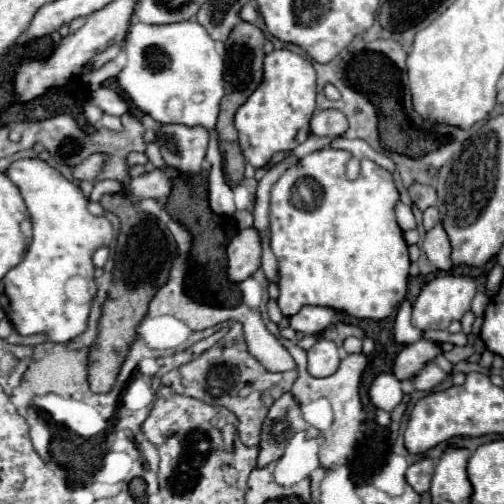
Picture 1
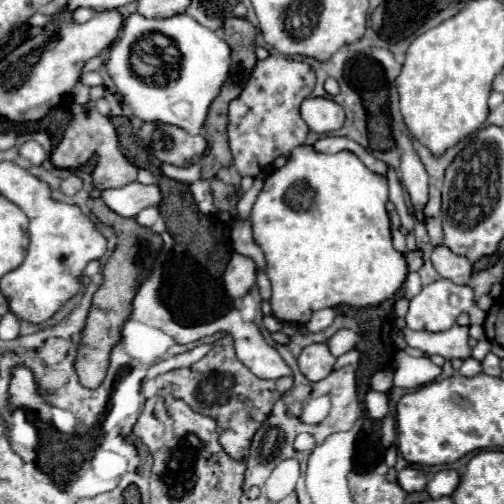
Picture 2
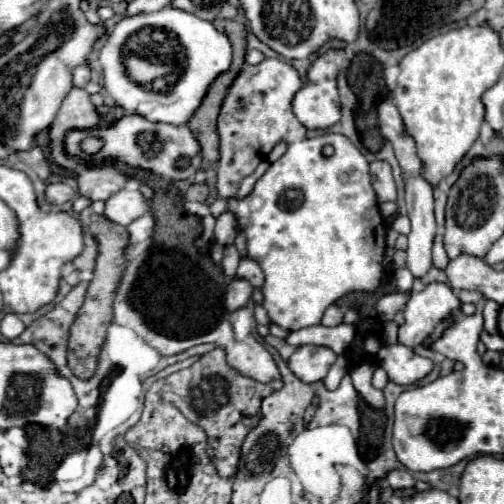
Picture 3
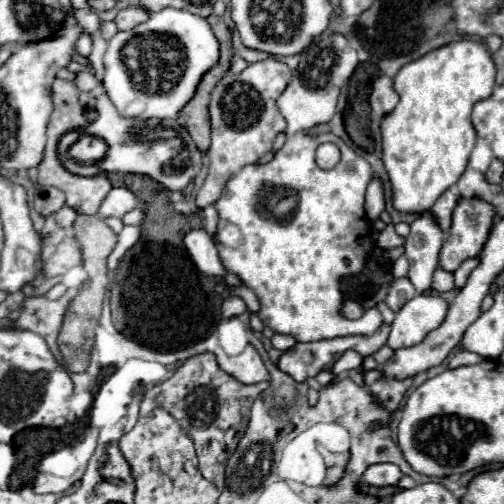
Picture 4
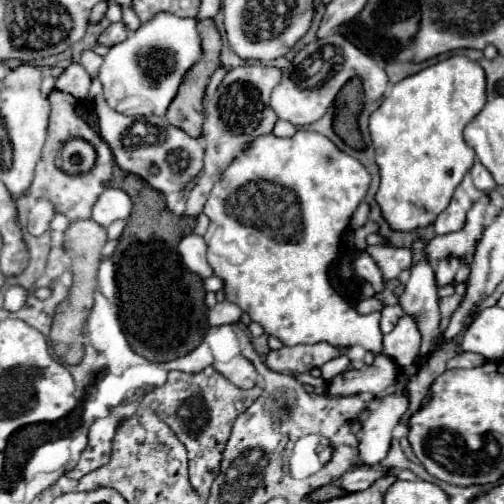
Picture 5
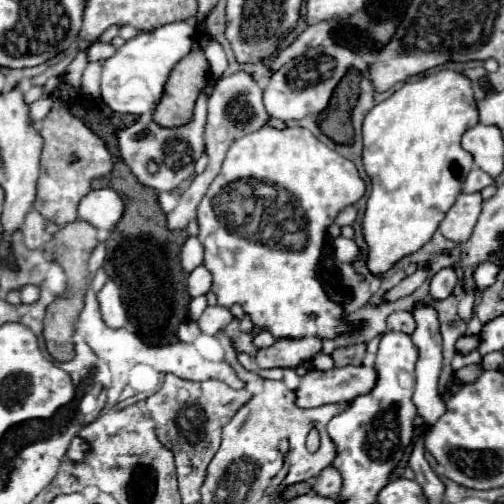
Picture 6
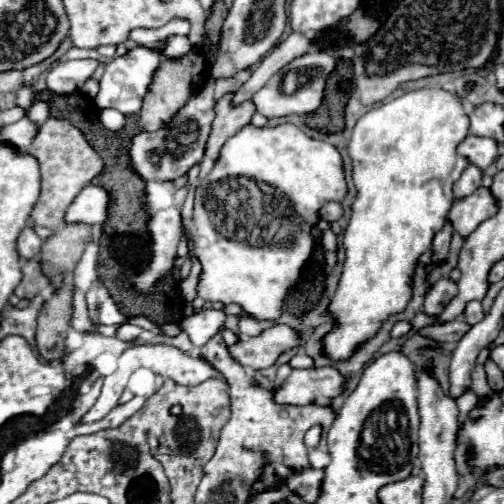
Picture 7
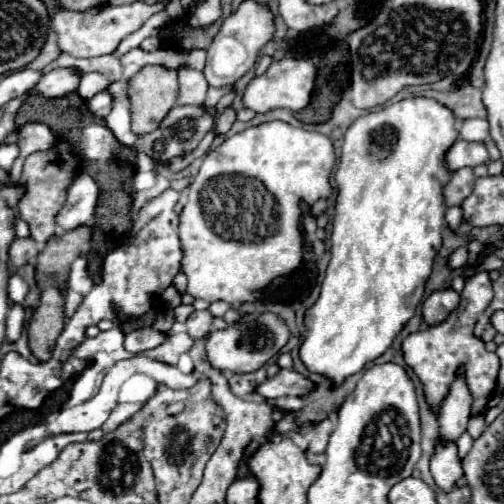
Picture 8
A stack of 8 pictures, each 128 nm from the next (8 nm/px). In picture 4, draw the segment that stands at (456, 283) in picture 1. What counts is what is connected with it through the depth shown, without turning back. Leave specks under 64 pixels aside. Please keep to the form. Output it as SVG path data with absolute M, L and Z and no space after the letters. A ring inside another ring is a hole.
M416 294L396 314L388 336L388 346L398 350L418 344L428 332L442 324L446 312L448 302L440 294Z

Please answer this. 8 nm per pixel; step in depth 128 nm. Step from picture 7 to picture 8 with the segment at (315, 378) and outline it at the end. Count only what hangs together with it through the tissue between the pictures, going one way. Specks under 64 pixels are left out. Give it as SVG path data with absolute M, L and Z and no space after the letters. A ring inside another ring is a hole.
M280 370L278 376L268 378L256 388L256 392L266 400L276 400L282 396L306 396L316 390L316 384L296 370Z

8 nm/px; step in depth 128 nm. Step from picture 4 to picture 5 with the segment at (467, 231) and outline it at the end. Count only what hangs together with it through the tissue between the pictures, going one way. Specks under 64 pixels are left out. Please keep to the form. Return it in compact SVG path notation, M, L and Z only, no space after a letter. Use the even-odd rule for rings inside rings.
M450 256L450 258L442 258L436 262L436 280L440 286L446 286L454 280L454 274L458 270L458 266L462 264L462 258Z

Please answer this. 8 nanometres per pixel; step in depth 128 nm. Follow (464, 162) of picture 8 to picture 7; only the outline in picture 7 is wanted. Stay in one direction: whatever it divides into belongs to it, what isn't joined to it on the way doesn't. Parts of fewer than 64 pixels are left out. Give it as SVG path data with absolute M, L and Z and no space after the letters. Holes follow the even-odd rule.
M468 136L458 144L458 154L466 156L470 164L486 170L498 158L498 142L484 136Z

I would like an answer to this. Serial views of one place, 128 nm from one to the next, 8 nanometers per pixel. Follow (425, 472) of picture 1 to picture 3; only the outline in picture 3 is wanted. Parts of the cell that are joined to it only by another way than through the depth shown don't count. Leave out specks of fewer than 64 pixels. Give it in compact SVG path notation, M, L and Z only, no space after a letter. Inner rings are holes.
M392 470L388 472L386 480L384 480L390 488L394 490L400 490L400 488L414 488L416 480L412 478L412 474L408 470Z

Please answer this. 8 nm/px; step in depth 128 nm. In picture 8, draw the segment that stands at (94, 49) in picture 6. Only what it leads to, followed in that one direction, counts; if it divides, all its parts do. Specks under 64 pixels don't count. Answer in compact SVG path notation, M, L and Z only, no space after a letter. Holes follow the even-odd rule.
M74 66L70 68L54 68L50 72L46 72L40 82L36 84L36 90L42 94L42 96L48 96L48 98L58 98L58 96L66 96L70 92L74 92L80 84L80 78L82 78L82 72Z

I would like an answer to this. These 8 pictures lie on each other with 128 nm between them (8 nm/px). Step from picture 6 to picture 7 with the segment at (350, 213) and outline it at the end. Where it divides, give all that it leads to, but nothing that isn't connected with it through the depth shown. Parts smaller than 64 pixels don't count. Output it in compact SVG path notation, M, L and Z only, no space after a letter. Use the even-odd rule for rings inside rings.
M328 202L328 204L322 208L322 218L324 218L324 220L330 220L330 222L340 220L342 214L344 214L344 208L342 208L342 204L338 204L338 202Z

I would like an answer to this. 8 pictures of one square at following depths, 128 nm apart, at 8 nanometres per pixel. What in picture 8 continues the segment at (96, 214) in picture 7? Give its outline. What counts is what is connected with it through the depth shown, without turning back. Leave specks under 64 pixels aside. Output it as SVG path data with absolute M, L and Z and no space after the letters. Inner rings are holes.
M78 172L72 188L68 190L68 200L56 216L60 230L72 230L76 226L94 226L96 224L96 204L98 204L98 186L86 174Z

